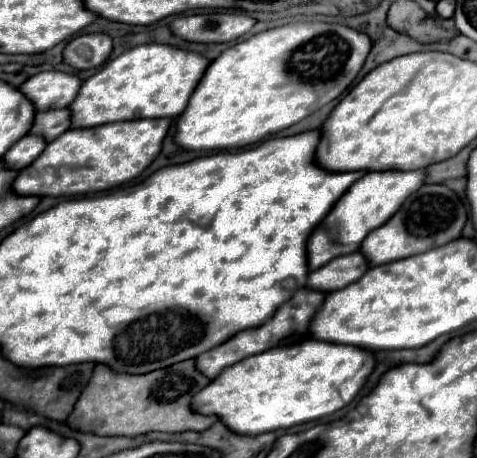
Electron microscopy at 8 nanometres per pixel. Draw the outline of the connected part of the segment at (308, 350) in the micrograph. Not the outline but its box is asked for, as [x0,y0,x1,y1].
[192,340,374,434]

